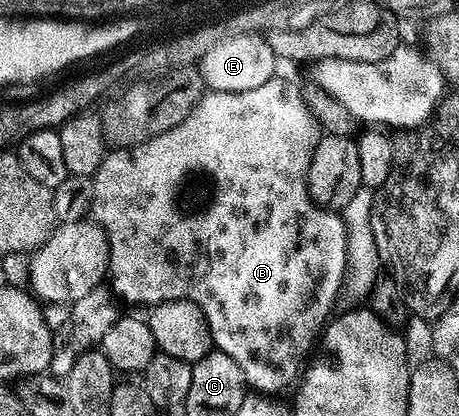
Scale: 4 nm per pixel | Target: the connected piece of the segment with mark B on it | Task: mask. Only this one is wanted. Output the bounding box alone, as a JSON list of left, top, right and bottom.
[91,75,349,395]

